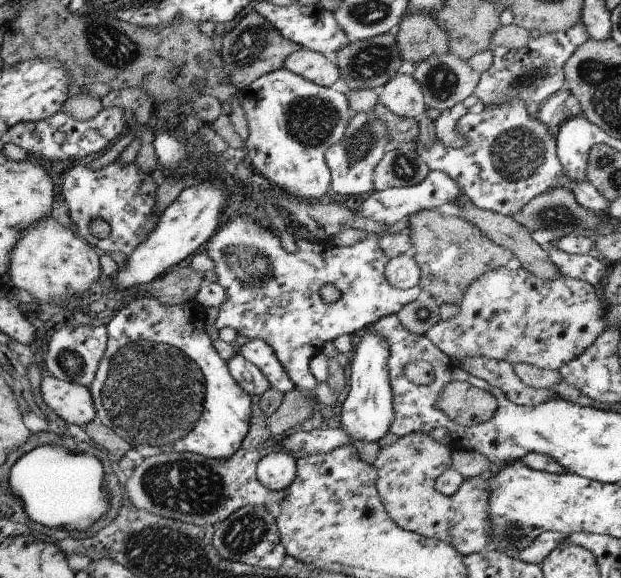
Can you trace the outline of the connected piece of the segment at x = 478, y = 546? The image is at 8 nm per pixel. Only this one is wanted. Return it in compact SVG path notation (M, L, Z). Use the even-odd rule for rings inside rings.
M412 433L411 435L400 437L393 445L380 448L374 465L379 471L379 479L376 485L379 489L380 497L383 499L384 508L397 525L412 533L448 542L463 556L471 556L491 548L489 546L489 537L491 537L493 524L489 519L491 490L487 479L483 479L483 476L477 477L477 479L464 479L459 486L459 491L450 496L439 493L435 487L437 478L452 467L450 445L443 445L443 443L435 441L435 439L431 439L431 435L427 435L427 433Z

